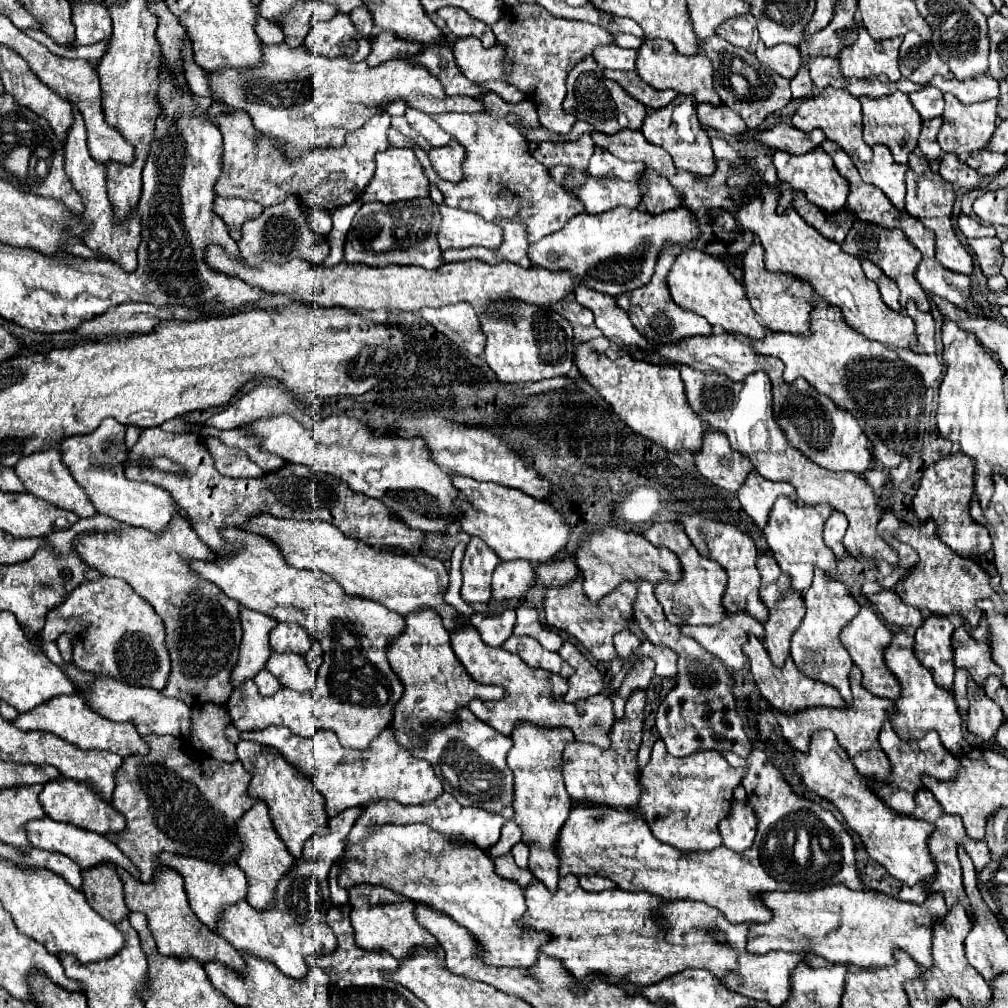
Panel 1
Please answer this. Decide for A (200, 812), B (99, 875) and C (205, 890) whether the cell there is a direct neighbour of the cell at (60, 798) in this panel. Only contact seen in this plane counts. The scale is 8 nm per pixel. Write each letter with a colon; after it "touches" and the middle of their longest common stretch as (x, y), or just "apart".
A: touches (122, 817)
B: apart
C: apart

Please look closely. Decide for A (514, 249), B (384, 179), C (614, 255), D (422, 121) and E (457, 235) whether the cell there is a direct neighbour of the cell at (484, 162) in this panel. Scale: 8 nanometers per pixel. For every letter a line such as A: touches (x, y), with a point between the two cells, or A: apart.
A: touches (526, 228)
B: touches (423, 171)
C: touches (558, 230)
D: touches (441, 127)
E: touches (469, 211)

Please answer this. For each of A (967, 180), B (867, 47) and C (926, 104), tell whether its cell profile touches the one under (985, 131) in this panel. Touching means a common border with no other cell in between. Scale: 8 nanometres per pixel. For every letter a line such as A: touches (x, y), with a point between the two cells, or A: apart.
A: touches (950, 153)
B: apart
C: touches (943, 104)

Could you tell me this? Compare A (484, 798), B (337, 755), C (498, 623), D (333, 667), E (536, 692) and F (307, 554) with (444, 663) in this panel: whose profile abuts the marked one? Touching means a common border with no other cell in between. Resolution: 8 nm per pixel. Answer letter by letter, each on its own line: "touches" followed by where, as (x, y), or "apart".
A: touches (441, 728)
B: touches (398, 743)
C: apart
D: touches (393, 670)
E: touches (475, 679)
F: touches (435, 614)

